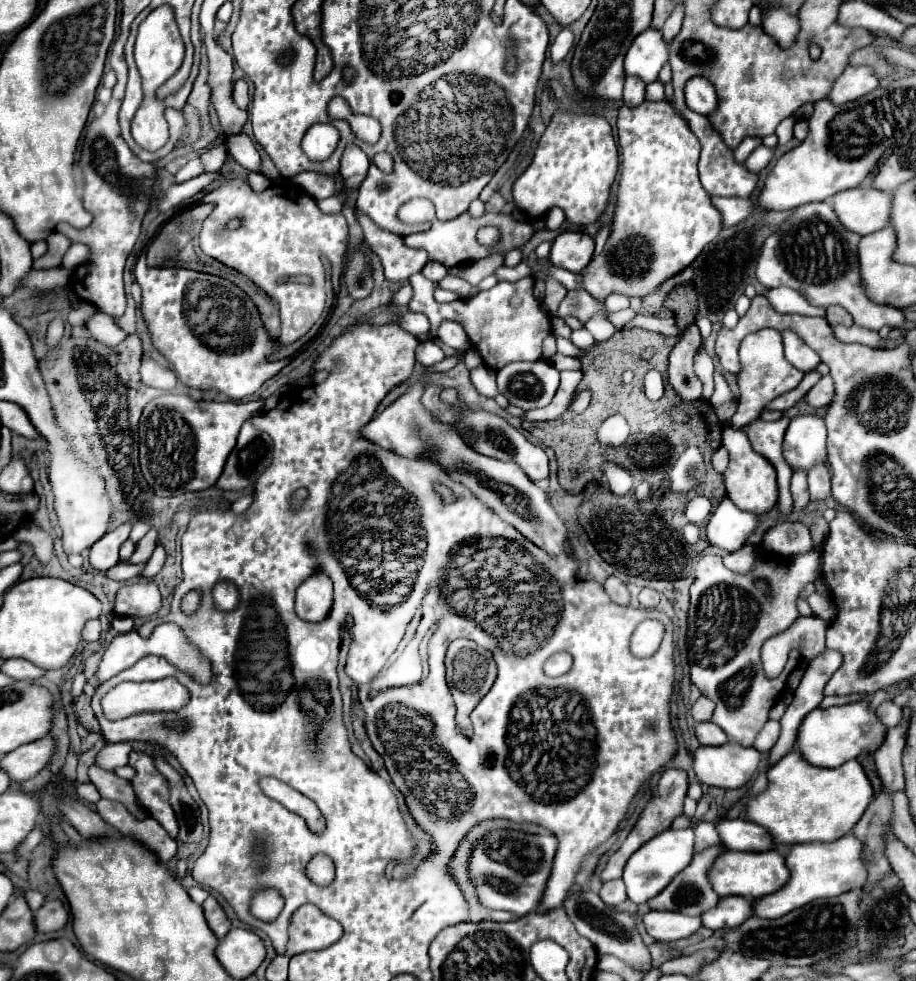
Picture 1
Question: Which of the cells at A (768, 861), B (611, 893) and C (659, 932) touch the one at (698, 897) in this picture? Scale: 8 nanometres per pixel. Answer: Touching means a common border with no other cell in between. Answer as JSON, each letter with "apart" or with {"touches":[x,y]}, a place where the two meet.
{"A":{"touches":[708,876]},"B":"apart","C":{"touches":[674,911]}}

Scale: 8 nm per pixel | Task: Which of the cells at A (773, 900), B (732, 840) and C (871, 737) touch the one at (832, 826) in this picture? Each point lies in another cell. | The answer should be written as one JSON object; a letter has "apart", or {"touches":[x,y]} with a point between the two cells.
{"A":{"touches":[818,841]},"B":{"touches":[762,827]},"C":{"touches":[820,766]}}

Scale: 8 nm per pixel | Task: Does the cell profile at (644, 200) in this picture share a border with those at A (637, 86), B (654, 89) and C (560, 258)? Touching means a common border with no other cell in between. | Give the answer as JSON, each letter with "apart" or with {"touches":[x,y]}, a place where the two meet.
{"A":{"touches":[634,106]},"B":{"touches":[654,100]},"C":{"touches":[586,266]}}

